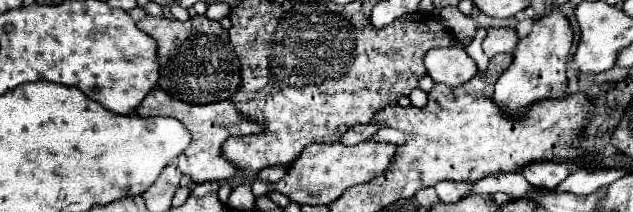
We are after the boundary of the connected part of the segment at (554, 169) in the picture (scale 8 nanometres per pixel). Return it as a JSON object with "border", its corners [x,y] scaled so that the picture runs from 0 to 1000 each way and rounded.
{"border":[[[844,764],[831,792],[825,792],[821,821],[837,868],[872,896],[875,877],[882,877],[900,821],[900,783],[897,774],[882,774],[882,764]]]}

